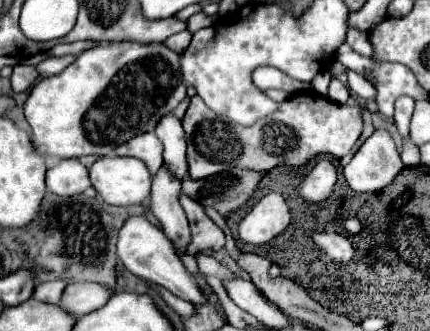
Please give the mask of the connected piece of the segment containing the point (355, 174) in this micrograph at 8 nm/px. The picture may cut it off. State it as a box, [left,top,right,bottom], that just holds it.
[344,130,404,192]

